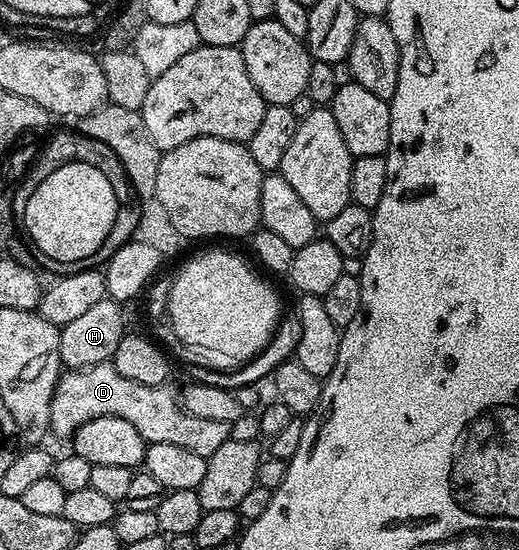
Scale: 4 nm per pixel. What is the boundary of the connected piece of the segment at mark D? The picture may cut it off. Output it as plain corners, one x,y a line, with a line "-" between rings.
113,364
71,368
63,373
58,375
55,382
49,425
50,433
55,433
59,438
70,439
79,431
81,424
94,418
117,416
121,420
129,420
129,424
133,424
133,428
141,432
144,442
148,444
178,444
179,447
189,448
189,452
197,452
197,456
207,459
231,436
228,423
203,420
188,414
176,392
174,394
170,390
170,385
139,384
137,380
131,380
117,372

